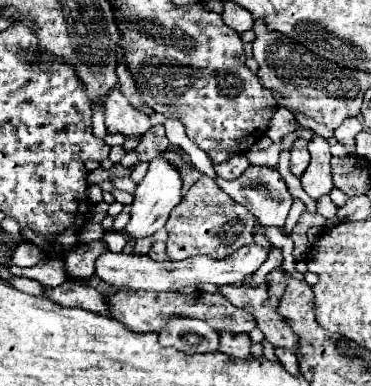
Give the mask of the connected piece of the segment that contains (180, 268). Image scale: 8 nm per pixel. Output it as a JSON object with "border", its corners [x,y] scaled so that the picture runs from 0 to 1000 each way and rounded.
{"border":[[[685,601],[685,632],[636,648],[609,674],[577,674],[566,663],[518,663],[491,679],[420,679],[420,674],[404,674],[399,663],[361,663],[361,658],[340,658],[340,653],[323,653],[323,658],[286,653],[259,674],[259,710],[270,725],[302,736],[307,746],[480,756],[501,741],[528,741],[528,736],[550,736],[550,731],[566,731],[582,741],[652,731],[663,715],[685,710],[712,684],[712,674],[722,668],[722,653],[728,653],[728,632],[722,632],[717,611]]]}

